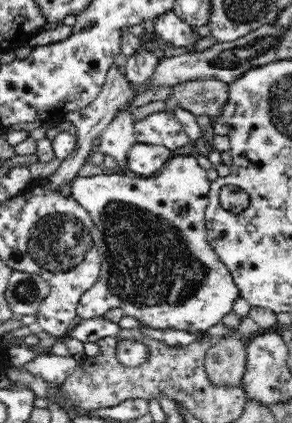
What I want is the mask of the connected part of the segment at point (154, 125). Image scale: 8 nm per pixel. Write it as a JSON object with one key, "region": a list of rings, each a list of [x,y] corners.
{"region":[[[171,109],[136,122],[135,137],[138,143],[162,145],[170,150],[184,147],[190,141]]]}

